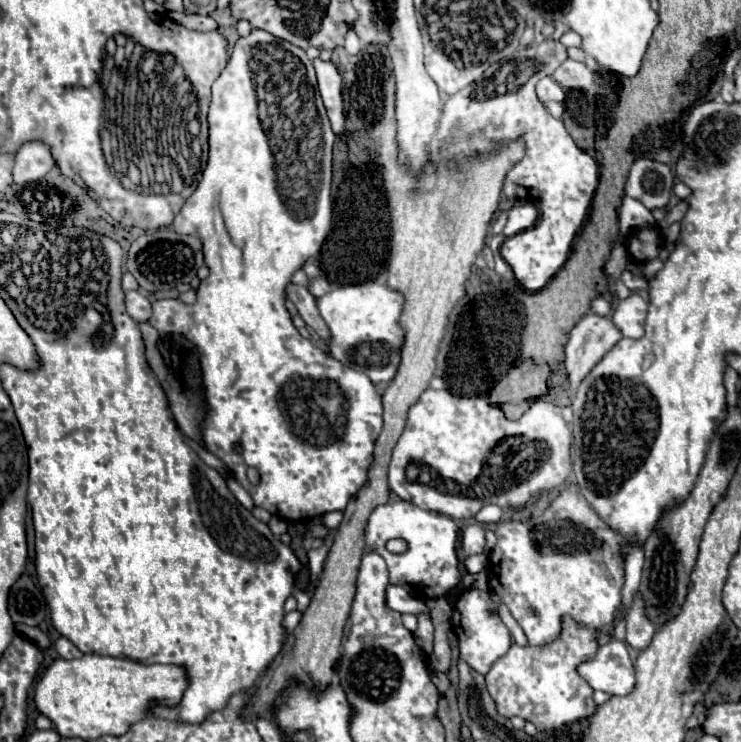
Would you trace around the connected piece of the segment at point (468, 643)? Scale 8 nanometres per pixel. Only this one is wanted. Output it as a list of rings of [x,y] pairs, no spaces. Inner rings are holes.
[[[466,589],[462,597],[458,599],[454,613],[452,613],[452,629],[458,637],[460,643],[460,657],[478,673],[486,675],[488,669],[508,653],[512,641],[510,641],[510,631],[502,623],[502,619],[494,613],[494,601],[488,591],[480,589]]]

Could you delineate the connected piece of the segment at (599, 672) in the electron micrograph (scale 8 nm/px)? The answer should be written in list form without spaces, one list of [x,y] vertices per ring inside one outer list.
[[[614,637],[598,649],[592,661],[582,663],[578,673],[588,681],[592,689],[604,691],[608,695],[628,695],[636,685],[626,643]]]

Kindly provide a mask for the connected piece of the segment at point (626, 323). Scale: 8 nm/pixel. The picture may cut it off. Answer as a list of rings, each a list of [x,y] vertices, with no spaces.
[[[632,293],[630,297],[616,303],[612,319],[624,337],[640,339],[644,335],[646,313],[648,313],[648,303],[638,293]]]

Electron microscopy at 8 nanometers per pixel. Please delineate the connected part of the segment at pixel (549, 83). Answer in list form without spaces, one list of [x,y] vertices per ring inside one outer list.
[[[552,77],[540,79],[538,85],[536,85],[536,93],[538,93],[540,101],[548,101],[548,99],[552,99],[552,101],[562,101],[562,99],[564,99],[560,85],[558,85]]]

